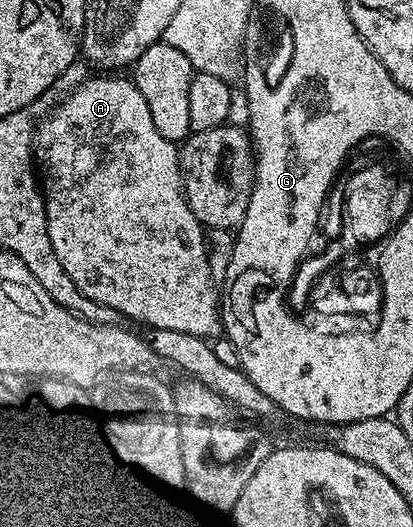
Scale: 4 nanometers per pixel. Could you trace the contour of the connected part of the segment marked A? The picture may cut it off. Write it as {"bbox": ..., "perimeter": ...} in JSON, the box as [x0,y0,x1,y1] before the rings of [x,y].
{"bbox":[33,74,221,338],"perimeter":[[[123,74],[99,75],[103,76],[92,75],[72,92],[66,93],[47,115],[38,121],[35,129],[33,156],[41,169],[41,191],[47,211],[49,242],[53,242],[53,250],[61,266],[65,266],[65,274],[73,278],[77,290],[81,290],[85,298],[111,308],[120,317],[132,316],[143,324],[151,324],[152,329],[181,330],[185,334],[204,338],[218,337],[221,332],[221,296],[217,291],[216,281],[211,279],[205,229],[193,214],[193,210],[189,210],[187,195],[183,192],[183,171],[179,165],[179,148],[176,141],[165,138],[158,132],[157,126],[153,126],[149,106],[145,103],[141,90],[137,90],[134,79],[127,77],[126,80]]]}

